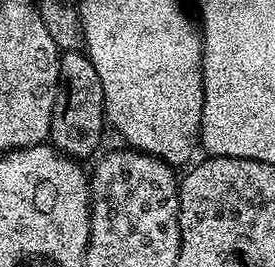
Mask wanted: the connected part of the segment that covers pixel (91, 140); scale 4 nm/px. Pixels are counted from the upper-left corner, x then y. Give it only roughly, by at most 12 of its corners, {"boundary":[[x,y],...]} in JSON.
{"boundary":[[83,51],[59,54],[50,144],[84,159],[103,141],[103,92]]}

